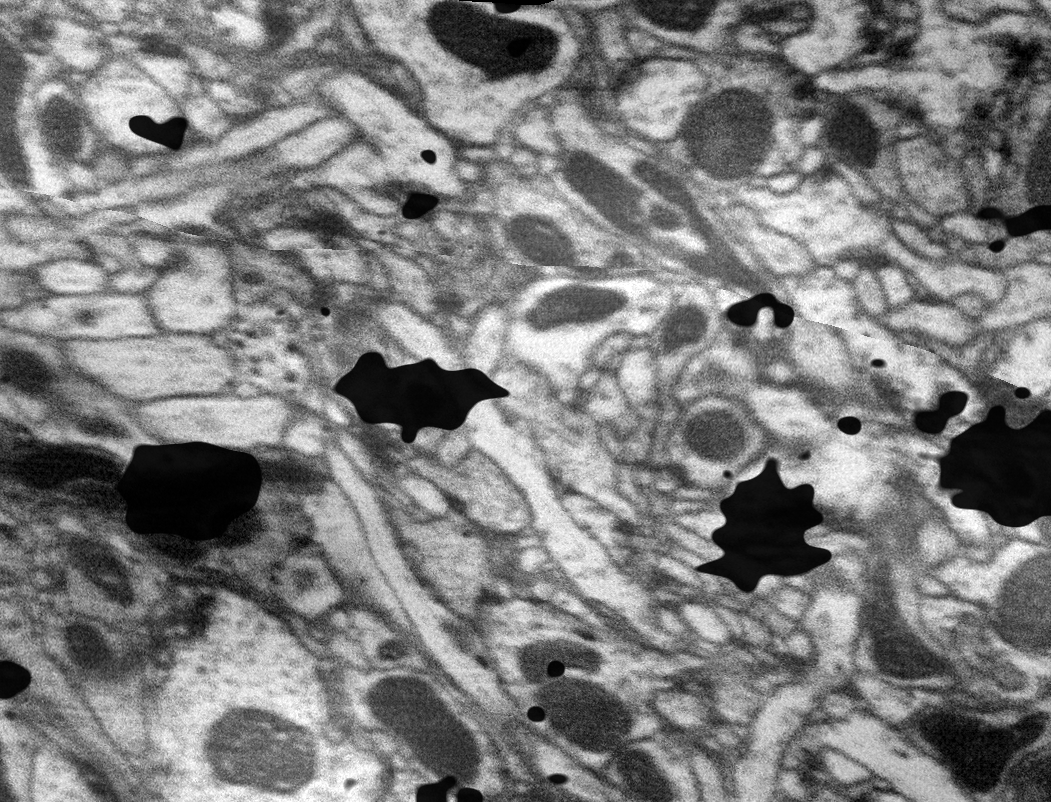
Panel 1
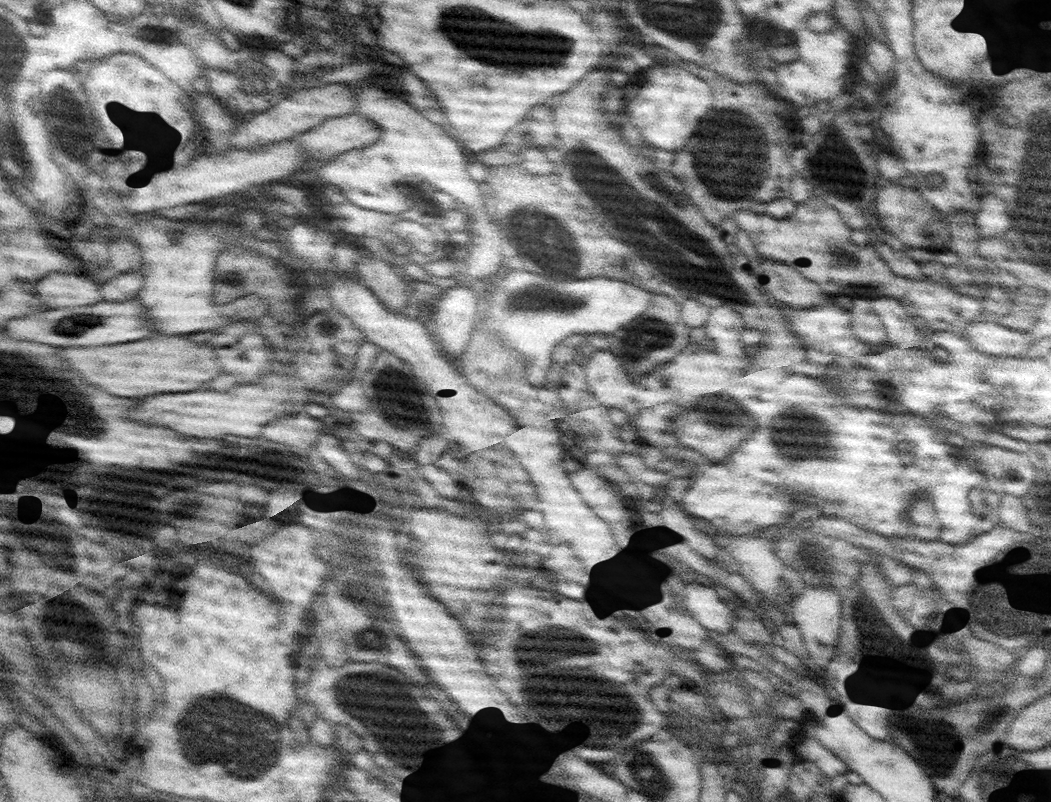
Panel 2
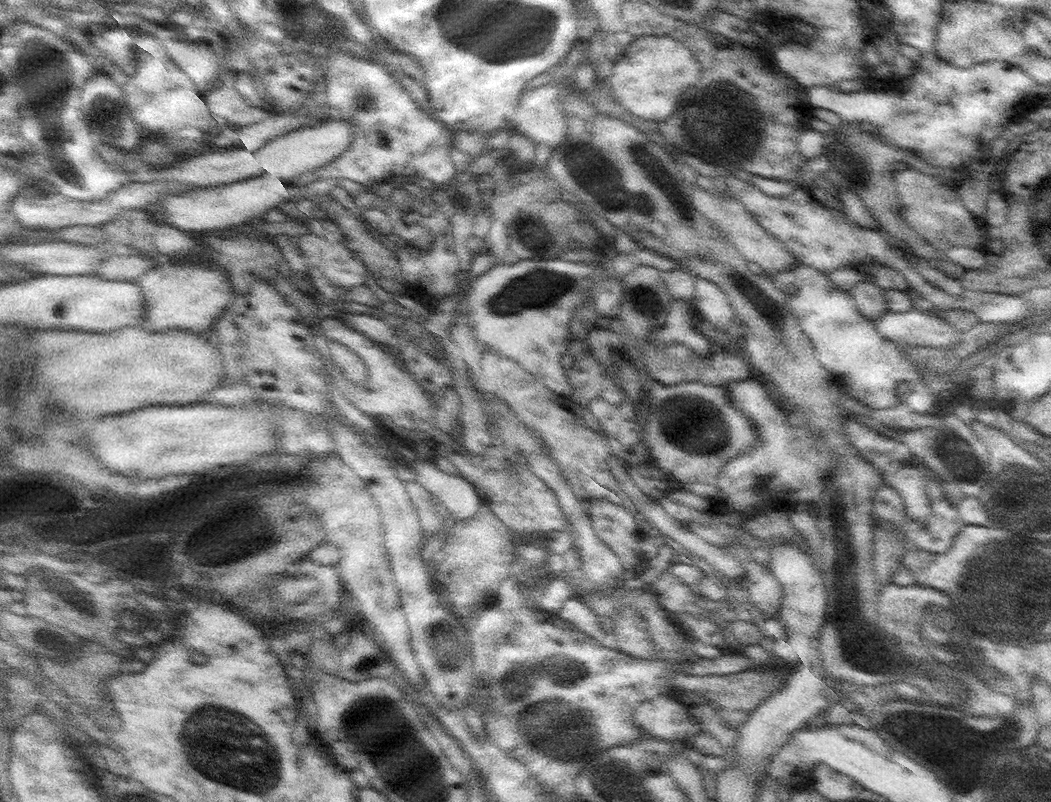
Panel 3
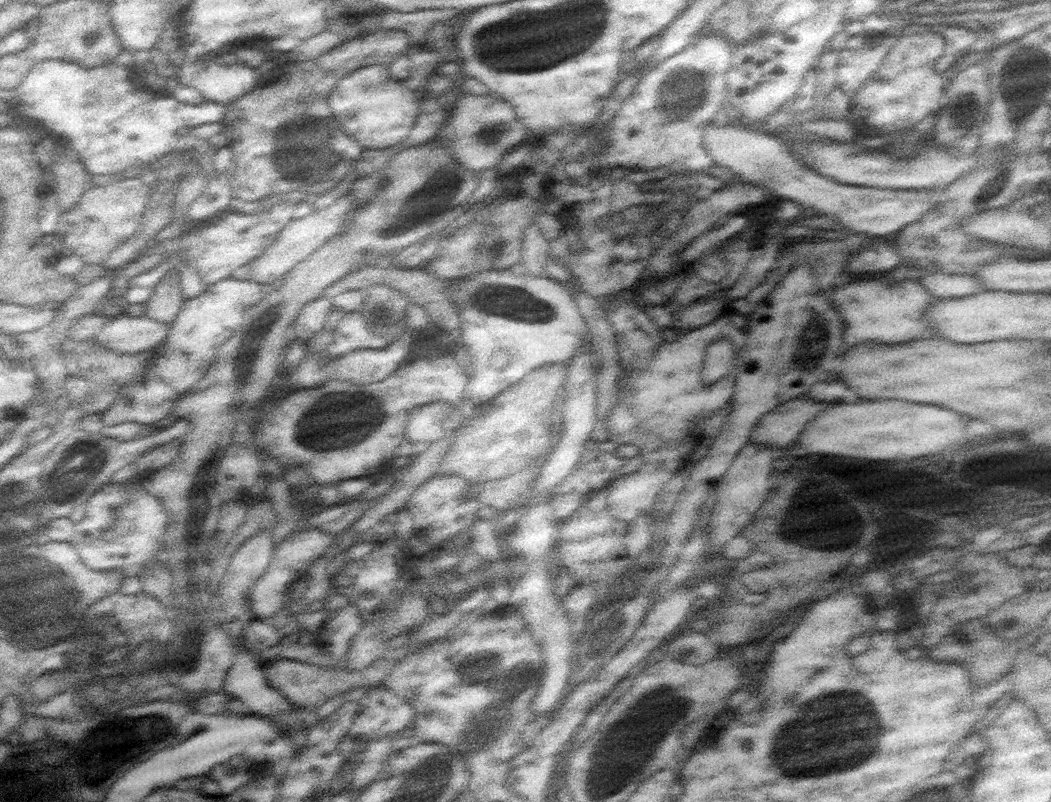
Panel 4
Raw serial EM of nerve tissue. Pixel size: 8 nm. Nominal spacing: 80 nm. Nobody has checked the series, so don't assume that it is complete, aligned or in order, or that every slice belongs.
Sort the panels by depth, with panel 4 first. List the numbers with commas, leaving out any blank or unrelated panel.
4, 3, 1, 2

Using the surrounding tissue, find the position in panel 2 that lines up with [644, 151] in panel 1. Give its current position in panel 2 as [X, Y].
[654, 162]

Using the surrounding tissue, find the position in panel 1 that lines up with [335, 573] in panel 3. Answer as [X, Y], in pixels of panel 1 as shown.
[334, 569]

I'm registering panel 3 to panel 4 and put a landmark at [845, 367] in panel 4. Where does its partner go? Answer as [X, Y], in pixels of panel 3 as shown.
[209, 370]

